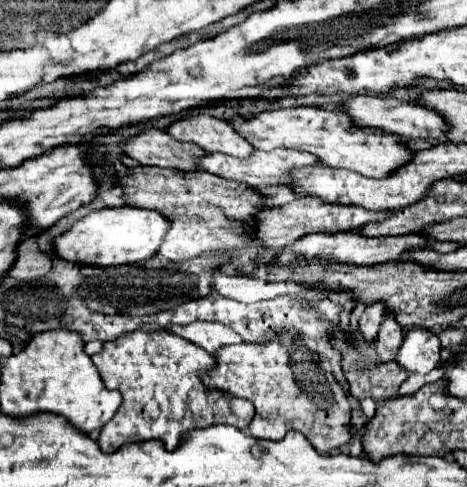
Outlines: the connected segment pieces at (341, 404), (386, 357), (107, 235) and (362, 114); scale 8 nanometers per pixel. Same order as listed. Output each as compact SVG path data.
M278 335L266 345L252 345L252 343L240 343L240 345L226 345L218 349L216 353L216 369L210 373L202 373L202 381L210 389L226 391L232 397L244 397L250 399L256 407L256 417L250 423L250 435L258 439L270 439L280 441L288 431L300 431L306 435L306 439L314 445L318 453L330 453L330 449L342 447L352 439L352 427L350 427L350 403L344 387L334 379L330 371L324 371L320 367L318 353L298 347L288 335Z
M386 313L384 321L380 325L380 333L378 333L378 343L376 343L376 351L380 355L382 361L392 361L400 349L400 343L404 339L404 331L398 327L396 321L396 313Z
M134 207L116 209L96 209L76 221L66 233L58 235L54 241L54 253L58 259L92 265L92 267L122 267L150 261L158 255L168 223L156 211L142 211Z
M370 95L348 97L342 105L342 111L352 119L352 125L374 127L374 129L382 129L388 133L398 133L398 135L404 135L406 139L438 141L444 137L444 131L446 131L446 123L432 109L428 109L424 105L416 105L416 103L402 103L392 97L370 97Z

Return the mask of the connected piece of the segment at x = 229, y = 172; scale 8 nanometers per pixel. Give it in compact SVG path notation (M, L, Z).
M274 149L274 151L254 151L250 157L238 159L238 157L226 157L220 153L210 153L204 155L198 165L214 175L220 175L224 179L232 179L232 181L240 181L246 183L250 187L270 187L270 185L288 185L290 183L290 169L294 167L304 167L304 165L314 165L316 157L312 157L310 153L302 153L302 151L294 151L294 149Z

